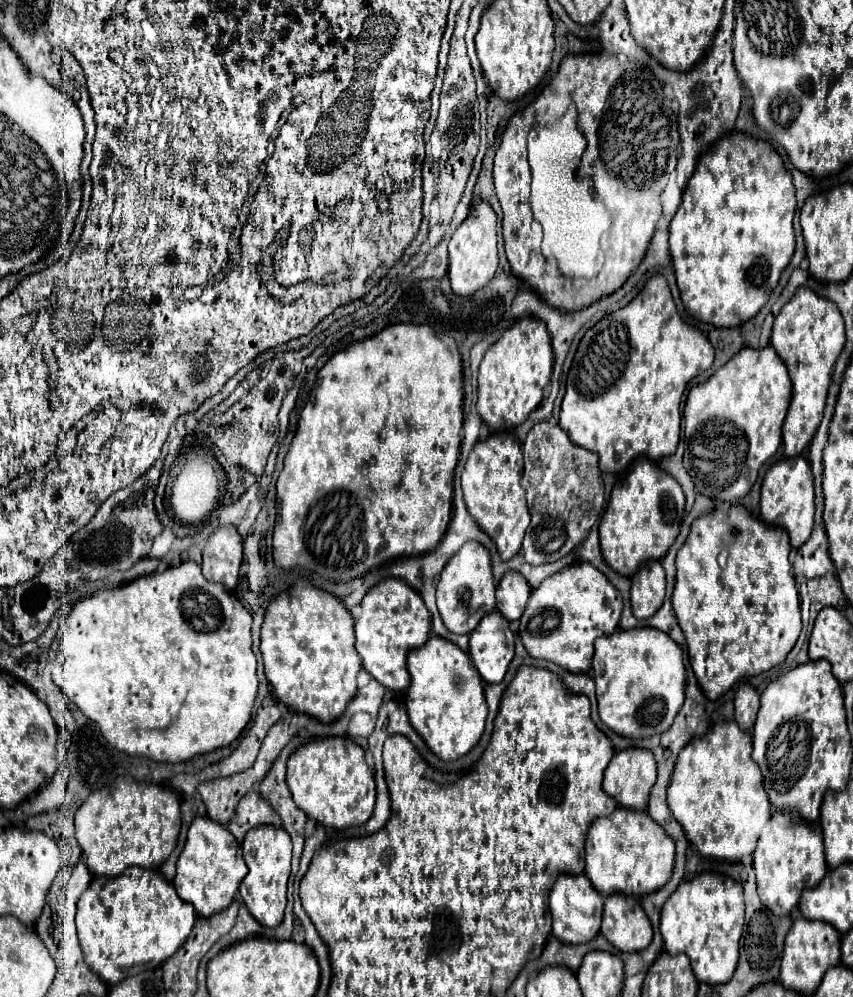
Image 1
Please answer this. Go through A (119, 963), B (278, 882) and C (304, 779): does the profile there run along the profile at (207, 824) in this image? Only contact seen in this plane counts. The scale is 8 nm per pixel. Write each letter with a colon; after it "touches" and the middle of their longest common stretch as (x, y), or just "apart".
A: touches (185, 900)
B: touches (247, 869)
C: apart

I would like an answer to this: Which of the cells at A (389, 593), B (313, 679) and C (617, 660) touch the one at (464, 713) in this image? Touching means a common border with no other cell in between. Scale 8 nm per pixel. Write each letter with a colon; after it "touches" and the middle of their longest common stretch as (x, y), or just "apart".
A: touches (406, 663)
B: apart
C: apart

